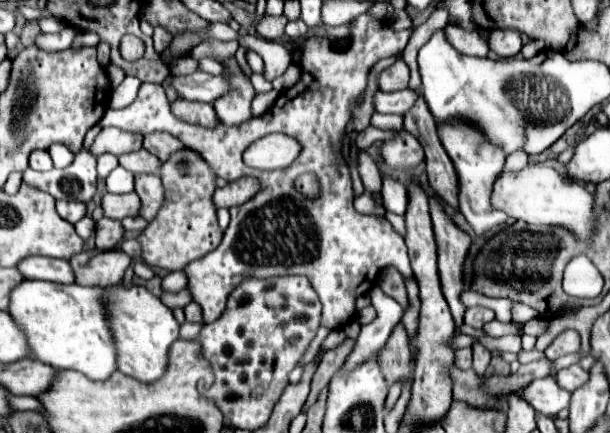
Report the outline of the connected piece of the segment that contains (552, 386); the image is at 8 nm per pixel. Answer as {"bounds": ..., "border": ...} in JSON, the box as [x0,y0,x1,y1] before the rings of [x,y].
{"bounds":[520,377,570,417],"border":[[[552,377],[532,381],[524,391],[520,391],[520,397],[526,399],[536,411],[550,417],[570,407],[570,393],[564,391]]]}

